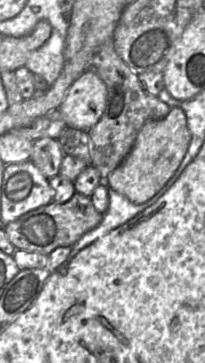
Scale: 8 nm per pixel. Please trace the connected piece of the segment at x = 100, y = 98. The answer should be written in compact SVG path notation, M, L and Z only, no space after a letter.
M84 71L71 84L58 110L67 127L87 132L103 114L106 98L103 81L96 74Z

